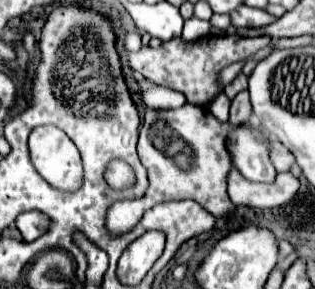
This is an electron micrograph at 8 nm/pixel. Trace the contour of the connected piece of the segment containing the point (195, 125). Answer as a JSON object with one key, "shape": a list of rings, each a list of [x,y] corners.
{"shape":[[[183,105],[169,111],[147,109],[143,117],[143,127],[139,133],[139,157],[149,171],[149,189],[143,199],[117,201],[107,213],[107,229],[113,235],[125,233],[139,223],[141,215],[157,203],[175,199],[193,199],[203,209],[211,211],[217,219],[233,221],[235,205],[227,195],[227,175],[231,171],[231,157],[225,149],[227,133],[231,123],[221,123],[215,115],[203,107]]]}

